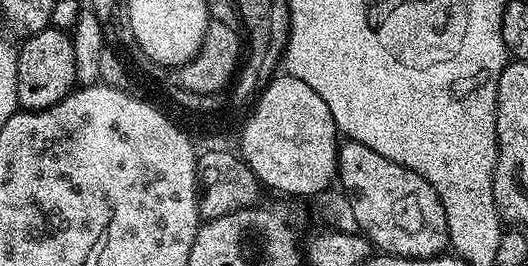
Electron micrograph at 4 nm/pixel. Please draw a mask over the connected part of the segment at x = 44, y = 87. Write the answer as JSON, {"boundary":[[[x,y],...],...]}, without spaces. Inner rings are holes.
{"boundary":[[[48,27],[30,34],[24,41],[27,42],[18,46],[17,59],[19,109],[23,111],[48,109],[61,99],[65,99],[77,85],[70,32]]]}

